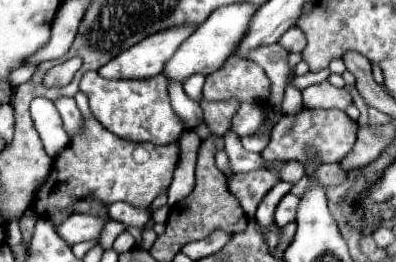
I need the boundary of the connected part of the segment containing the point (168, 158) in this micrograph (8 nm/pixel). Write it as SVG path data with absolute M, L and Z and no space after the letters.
M78 92L74 96L76 104L80 111L82 111L84 128L80 133L80 136L72 138L70 140L70 146L66 146L54 160L52 164L52 170L48 174L48 178L40 184L40 188L36 190L36 196L32 200L32 206L30 210L34 214L38 214L40 218L50 218L54 228L60 226L62 220L66 220L70 216L70 212L74 212L74 206L76 202L80 202L82 198L96 198L104 204L112 204L112 202L118 202L118 200L124 200L124 202L130 202L134 206L148 206L152 204L152 200L170 186L172 182L172 172L176 170L176 164L178 164L178 158L180 158L180 148L178 148L178 142L174 144L166 144L166 146L158 146L158 144L150 144L150 142L128 142L128 140L122 140L110 132L106 132L98 122L96 118L90 114L90 108L88 108L88 98L86 94Z

